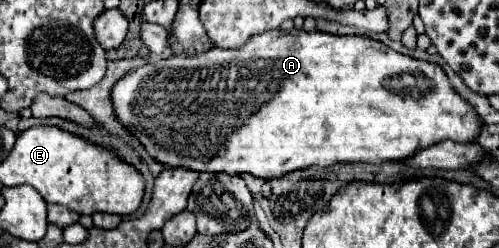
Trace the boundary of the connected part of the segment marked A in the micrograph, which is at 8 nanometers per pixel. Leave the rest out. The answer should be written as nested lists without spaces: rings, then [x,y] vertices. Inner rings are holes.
[[[298,28],[292,30],[272,30],[264,34],[250,36],[250,40],[242,48],[216,48],[212,46],[206,52],[186,56],[186,54],[176,54],[168,56],[158,62],[148,62],[140,68],[130,70],[124,74],[110,90],[110,102],[116,112],[118,122],[138,138],[138,142],[148,150],[148,154],[164,164],[166,168],[186,168],[186,170],[196,170],[196,172],[224,172],[224,174],[252,174],[258,178],[280,178],[284,174],[290,174],[294,170],[304,170],[310,166],[332,166],[338,162],[370,162],[370,164],[380,164],[380,162],[398,162],[404,158],[410,158],[416,154],[416,150],[424,150],[424,146],[432,146],[444,138],[456,140],[456,142],[472,142],[478,132],[480,132],[480,118],[472,114],[472,106],[468,106],[460,94],[456,94],[444,74],[444,70],[438,64],[428,64],[422,60],[414,60],[410,56],[402,56],[394,52],[392,48],[384,46],[378,40],[372,40],[368,36],[338,36],[338,34],[328,34],[328,32],[304,32]]]

